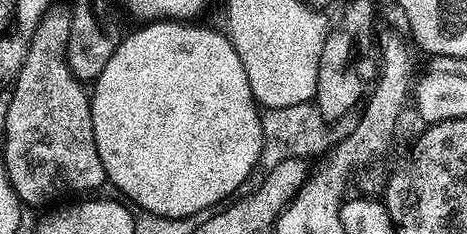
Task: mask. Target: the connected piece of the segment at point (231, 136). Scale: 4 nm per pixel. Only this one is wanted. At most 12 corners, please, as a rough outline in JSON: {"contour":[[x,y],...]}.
{"contour":[[127,32],[92,85],[107,182],[191,217],[262,161],[225,32]]}

